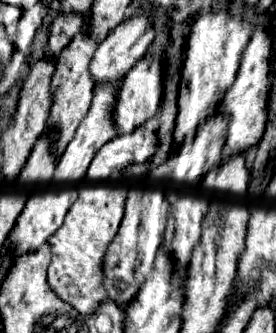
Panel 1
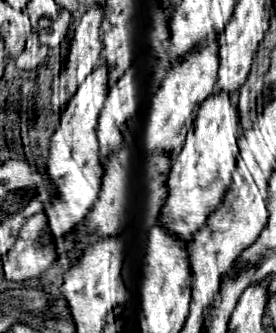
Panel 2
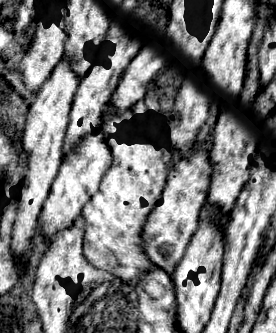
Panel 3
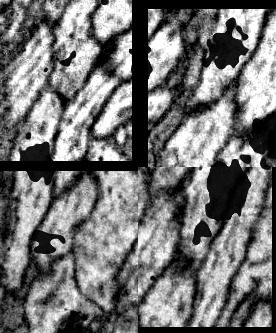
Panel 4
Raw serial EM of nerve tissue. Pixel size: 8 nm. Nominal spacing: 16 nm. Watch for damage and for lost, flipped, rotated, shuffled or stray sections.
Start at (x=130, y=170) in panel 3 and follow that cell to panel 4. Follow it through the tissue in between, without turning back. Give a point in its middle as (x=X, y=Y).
(x=121, y=213)

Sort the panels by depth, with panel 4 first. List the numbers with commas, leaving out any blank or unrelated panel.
4, 3, 1, 2

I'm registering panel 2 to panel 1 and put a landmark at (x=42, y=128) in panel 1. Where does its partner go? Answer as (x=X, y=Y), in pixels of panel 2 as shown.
(x=90, y=68)

